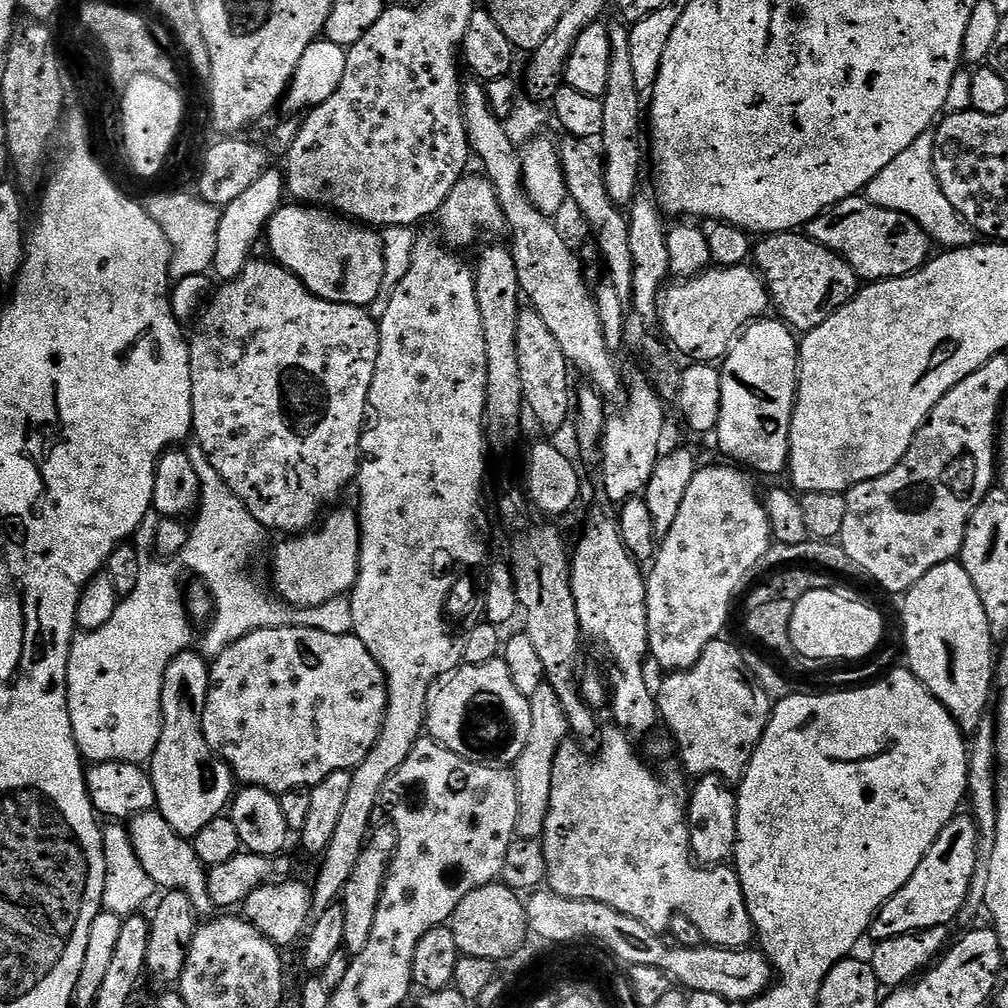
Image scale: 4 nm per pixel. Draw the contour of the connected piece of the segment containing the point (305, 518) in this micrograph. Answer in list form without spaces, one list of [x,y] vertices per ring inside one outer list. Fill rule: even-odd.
[[[252,258],[235,280],[221,283],[219,287],[221,288],[217,290],[216,297],[212,296],[203,311],[199,313],[194,324],[196,333],[193,336],[191,333],[188,340],[192,383],[191,435],[195,443],[202,446],[210,466],[214,466],[218,474],[222,474],[222,482],[226,482],[226,486],[234,490],[236,497],[250,510],[250,514],[254,514],[261,528],[265,530],[277,528],[278,531],[284,532],[280,534],[299,534],[309,531],[321,519],[325,509],[337,503],[335,500],[343,494],[344,487],[348,483],[351,485],[355,481],[356,473],[360,471],[360,437],[364,434],[366,417],[370,412],[368,395],[378,362],[380,325],[377,317],[371,316],[371,311],[367,307],[339,304],[315,296],[290,269],[284,268],[272,258],[266,260]]]

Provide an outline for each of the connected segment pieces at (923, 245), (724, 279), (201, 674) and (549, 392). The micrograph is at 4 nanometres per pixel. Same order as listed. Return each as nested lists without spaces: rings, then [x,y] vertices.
[[[857,194],[847,196],[842,202],[830,206],[822,214],[818,214],[806,226],[806,234],[812,240],[834,249],[839,256],[850,261],[856,267],[856,275],[868,282],[877,280],[893,280],[911,272],[917,272],[920,267],[927,264],[934,252],[933,241],[926,230],[914,218],[902,214],[898,210],[886,210],[882,206],[874,206],[867,195]]]
[[[748,264],[729,268],[709,266],[695,276],[677,281],[667,285],[658,316],[669,342],[692,362],[723,361],[733,340],[770,308],[768,285],[759,271]]]
[[[199,651],[180,652],[166,666],[160,699],[160,737],[150,761],[156,808],[179,836],[191,838],[229,807],[234,777],[204,737],[206,698],[212,688],[210,664]]]
[[[531,306],[525,307],[518,318],[518,370],[522,373],[522,390],[527,411],[533,412],[548,428],[560,428],[564,419],[574,412],[574,387],[568,377],[570,365],[566,354],[562,354],[562,346],[558,346],[558,338],[550,334],[546,322],[542,322],[542,314],[538,314]]]

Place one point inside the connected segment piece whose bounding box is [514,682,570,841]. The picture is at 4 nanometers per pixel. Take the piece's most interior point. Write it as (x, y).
(534, 769)

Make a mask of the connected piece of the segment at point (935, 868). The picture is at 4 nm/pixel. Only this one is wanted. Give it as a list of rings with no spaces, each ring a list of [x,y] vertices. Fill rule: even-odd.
[[[958,814],[953,820],[945,826],[942,834],[938,834],[938,838],[934,842],[934,846],[930,846],[930,850],[926,850],[926,858],[922,858],[922,862],[918,862],[918,870],[914,870],[914,874],[910,874],[910,882],[906,882],[906,886],[902,886],[902,890],[898,890],[898,894],[894,894],[894,898],[890,898],[878,910],[878,914],[872,919],[872,927],[870,929],[870,936],[873,936],[873,941],[879,942],[886,938],[898,938],[902,934],[910,934],[911,932],[921,932],[927,928],[939,928],[941,926],[951,925],[951,920],[955,918],[960,912],[960,907],[963,909],[968,902],[968,895],[972,889],[972,880],[978,875],[979,866],[982,864],[982,850],[980,854],[980,844],[982,845],[982,837],[980,834],[980,827],[976,825],[976,818],[971,814]]]

